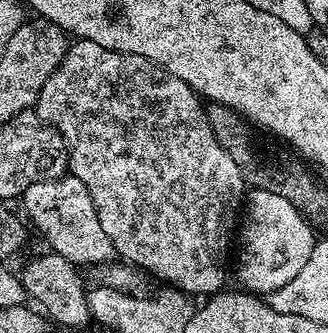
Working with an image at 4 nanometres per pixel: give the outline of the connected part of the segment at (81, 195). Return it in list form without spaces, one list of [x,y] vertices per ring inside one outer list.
[[[65,175],[53,181],[34,183],[26,187],[22,204],[27,220],[34,229],[36,224],[37,231],[48,240],[47,248],[62,255],[71,265],[103,267],[113,260],[112,244],[110,239],[106,239],[106,231],[102,231],[102,223],[98,223],[94,199],[90,199],[90,191],[86,191],[86,183],[82,183],[82,179]]]

